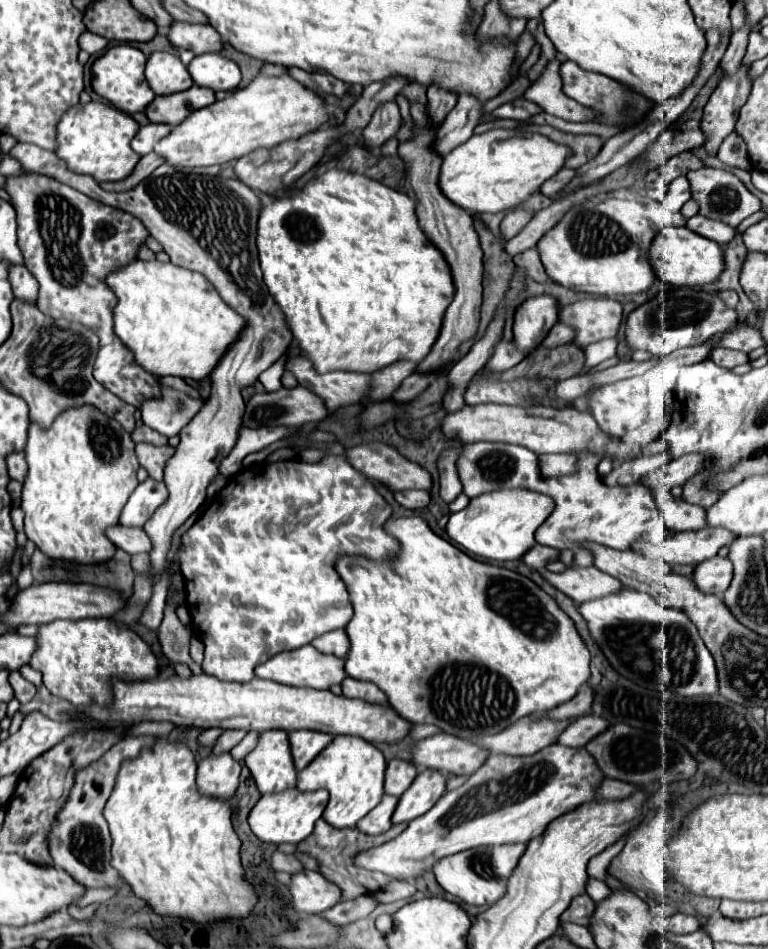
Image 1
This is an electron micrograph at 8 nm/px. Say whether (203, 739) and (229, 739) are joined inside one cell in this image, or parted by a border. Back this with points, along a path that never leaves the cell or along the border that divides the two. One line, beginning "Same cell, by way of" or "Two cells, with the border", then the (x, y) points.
Two cells, with the border (212, 748), (213, 745), (217, 743), (217, 739), (219, 739), (221, 733), (223, 733), (224, 730)

